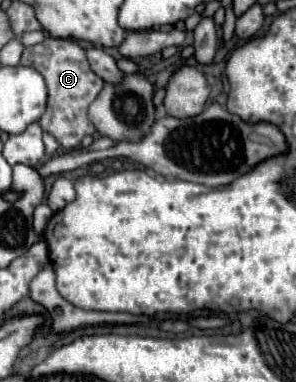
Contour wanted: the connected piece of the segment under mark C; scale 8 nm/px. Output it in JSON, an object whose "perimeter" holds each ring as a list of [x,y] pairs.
{"perimeter":[[[45,37],[43,43],[27,47],[23,51],[21,65],[37,69],[47,83],[47,91],[49,91],[47,111],[39,119],[39,125],[43,131],[51,133],[65,149],[75,149],[77,145],[81,145],[81,139],[85,135],[93,135],[95,127],[91,125],[91,121],[87,117],[87,109],[89,109],[91,101],[95,101],[95,97],[101,93],[105,83],[101,77],[97,77],[91,71],[87,53],[77,41]]]}

